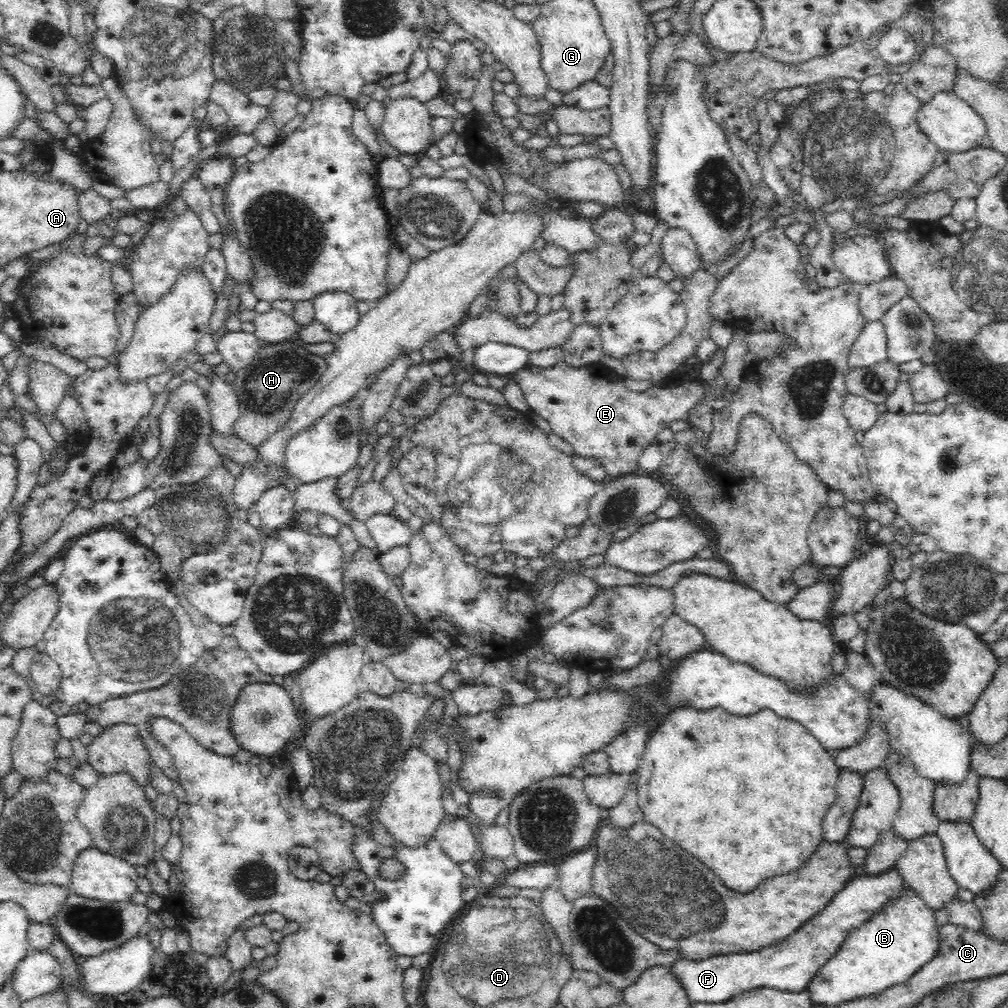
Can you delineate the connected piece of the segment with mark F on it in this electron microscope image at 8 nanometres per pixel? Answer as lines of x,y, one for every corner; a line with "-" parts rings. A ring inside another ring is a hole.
895,869
878,876
855,875
820,909
816,916
798,927
788,938
756,952
712,955
705,959
680,957
672,970
683,983
693,1003
720,1004
752,989
773,988
781,991
800,992
807,988
818,969
837,951
847,934
868,920
886,901
893,899
904,886
900,873

